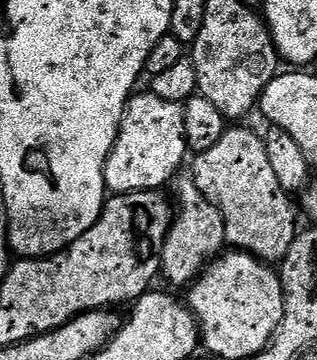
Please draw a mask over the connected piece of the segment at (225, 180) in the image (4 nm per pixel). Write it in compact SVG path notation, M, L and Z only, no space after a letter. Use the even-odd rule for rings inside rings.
M225 129L221 139L209 151L195 155L196 163L192 166L190 177L206 200L215 202L222 212L222 220L226 224L224 241L233 251L251 254L265 264L279 264L284 261L286 252L290 252L290 244L294 244L298 225L291 202L293 199L279 186L264 144L265 139L252 130Z

